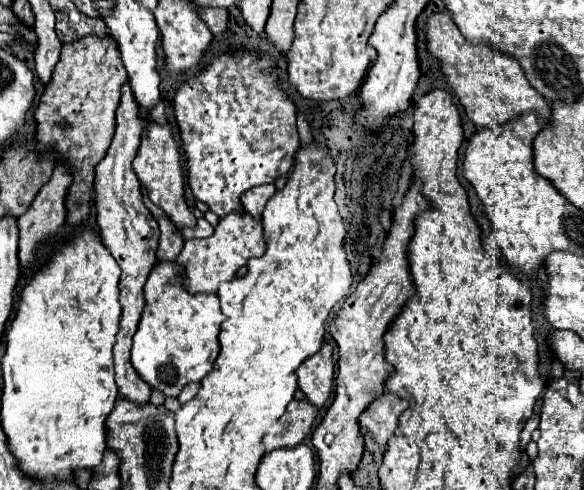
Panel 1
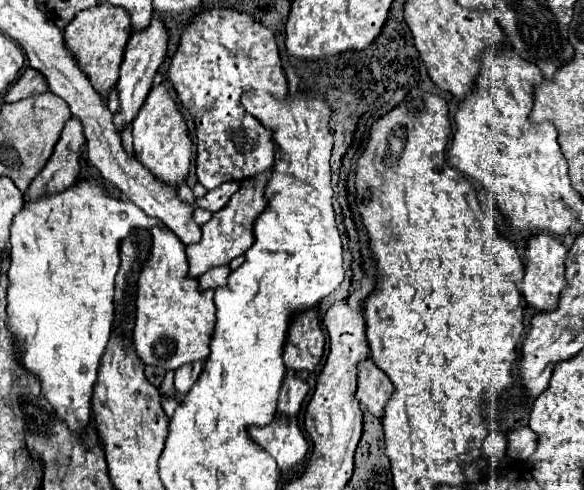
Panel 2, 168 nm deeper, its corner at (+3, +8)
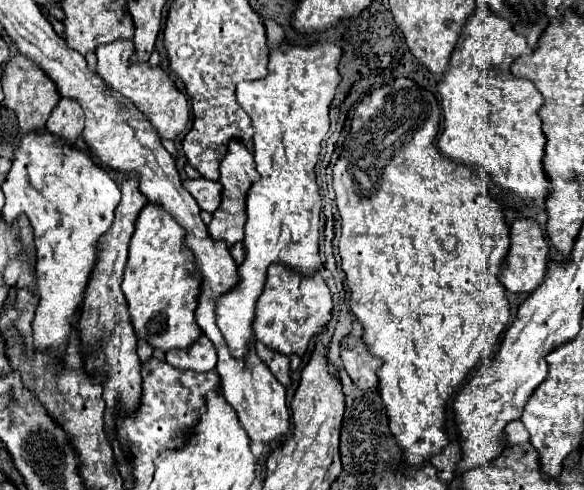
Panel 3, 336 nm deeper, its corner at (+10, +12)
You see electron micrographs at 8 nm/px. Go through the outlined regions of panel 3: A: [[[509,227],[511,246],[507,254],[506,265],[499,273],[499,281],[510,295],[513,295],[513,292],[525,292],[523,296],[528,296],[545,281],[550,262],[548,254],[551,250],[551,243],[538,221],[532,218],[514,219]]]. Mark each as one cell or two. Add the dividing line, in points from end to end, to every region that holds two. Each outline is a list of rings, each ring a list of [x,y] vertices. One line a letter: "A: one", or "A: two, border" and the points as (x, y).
A: one

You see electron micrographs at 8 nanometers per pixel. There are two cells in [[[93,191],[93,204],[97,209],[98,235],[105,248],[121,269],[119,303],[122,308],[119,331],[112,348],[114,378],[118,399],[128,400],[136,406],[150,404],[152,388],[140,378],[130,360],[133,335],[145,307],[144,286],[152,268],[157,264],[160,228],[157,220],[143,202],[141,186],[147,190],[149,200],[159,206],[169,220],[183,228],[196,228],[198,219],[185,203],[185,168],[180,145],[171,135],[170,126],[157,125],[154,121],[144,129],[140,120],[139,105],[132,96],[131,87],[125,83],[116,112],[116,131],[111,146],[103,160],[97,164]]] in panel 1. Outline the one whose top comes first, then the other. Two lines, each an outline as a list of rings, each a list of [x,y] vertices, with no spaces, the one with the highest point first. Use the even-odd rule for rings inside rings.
[[[125,83],[121,92],[121,101],[117,107],[116,131],[111,146],[95,168],[93,204],[97,209],[96,223],[101,242],[121,269],[119,303],[122,311],[119,331],[112,348],[118,399],[128,400],[140,407],[150,404],[152,388],[144,383],[139,373],[133,368],[130,352],[133,335],[135,335],[145,307],[144,286],[152,268],[157,264],[156,252],[160,237],[158,222],[143,202],[141,185],[132,167],[133,159],[137,156],[141,145],[143,132],[145,129],[143,121],[140,120],[139,105],[132,96],[131,87]]]
[[[154,121],[149,123],[149,127],[143,132],[141,145],[137,156],[133,159],[132,167],[140,185],[147,190],[149,200],[167,214],[178,230],[197,227],[198,219],[185,203],[186,182],[183,154],[181,154],[180,145],[171,135],[168,124],[162,126]]]

